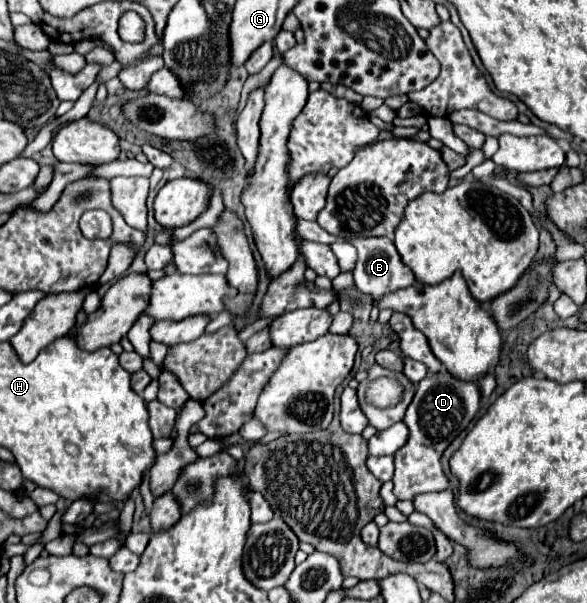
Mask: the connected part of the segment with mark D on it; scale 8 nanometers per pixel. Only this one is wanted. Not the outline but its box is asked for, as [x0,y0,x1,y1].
[393,372,481,500]

